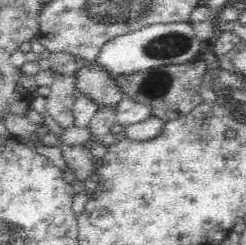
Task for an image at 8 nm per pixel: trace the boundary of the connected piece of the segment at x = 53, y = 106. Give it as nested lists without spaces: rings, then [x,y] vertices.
[[[74,75],[57,76],[50,89],[51,93],[46,98],[49,115],[62,129],[75,126],[76,99],[72,95],[75,89]]]

